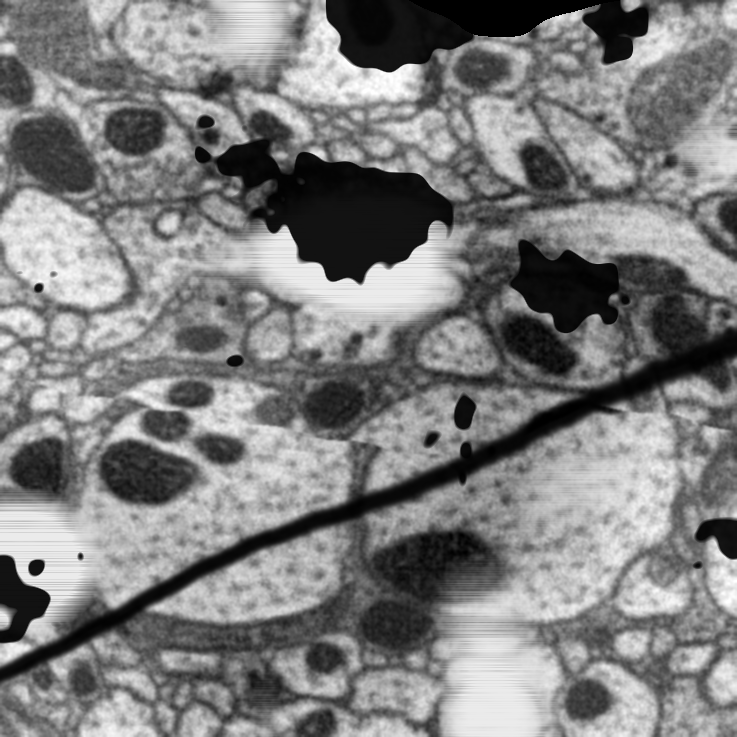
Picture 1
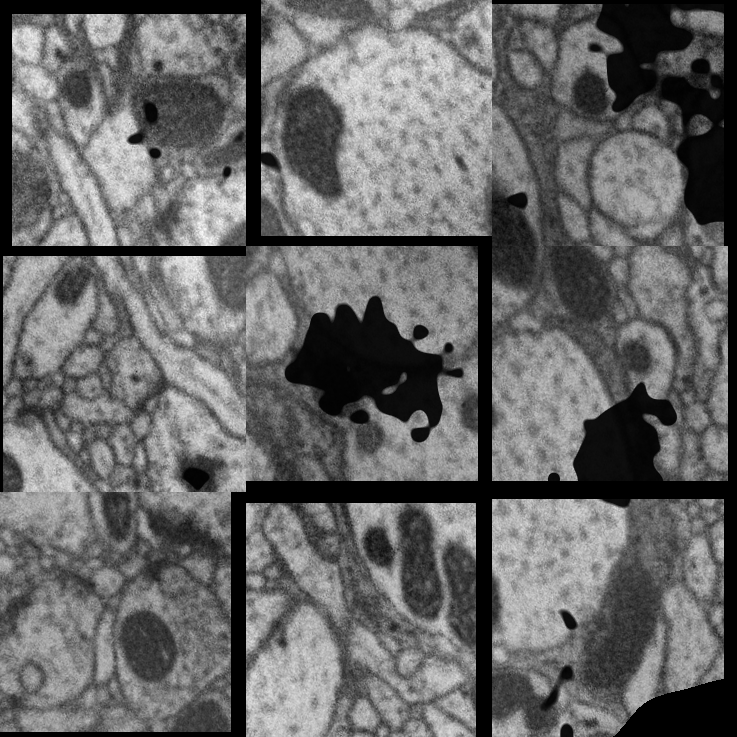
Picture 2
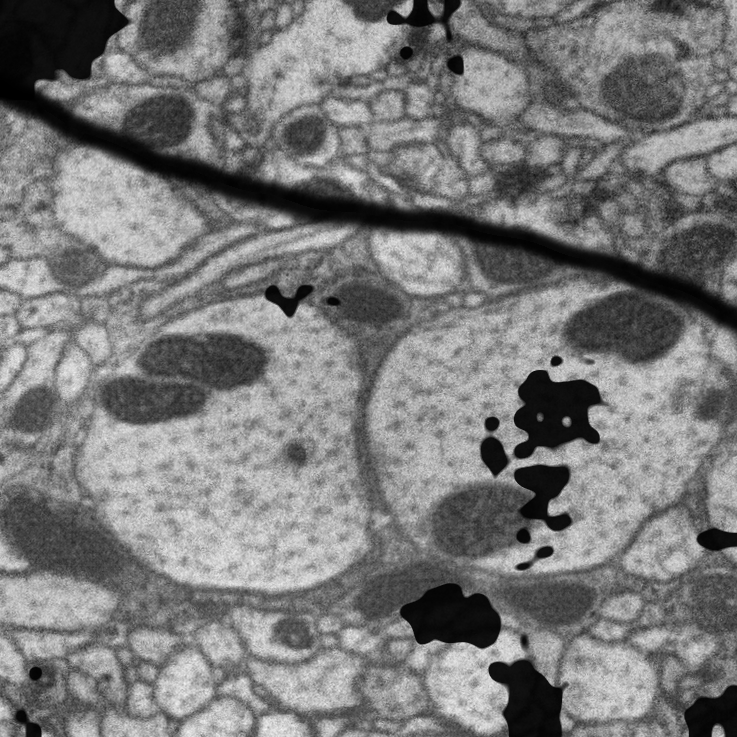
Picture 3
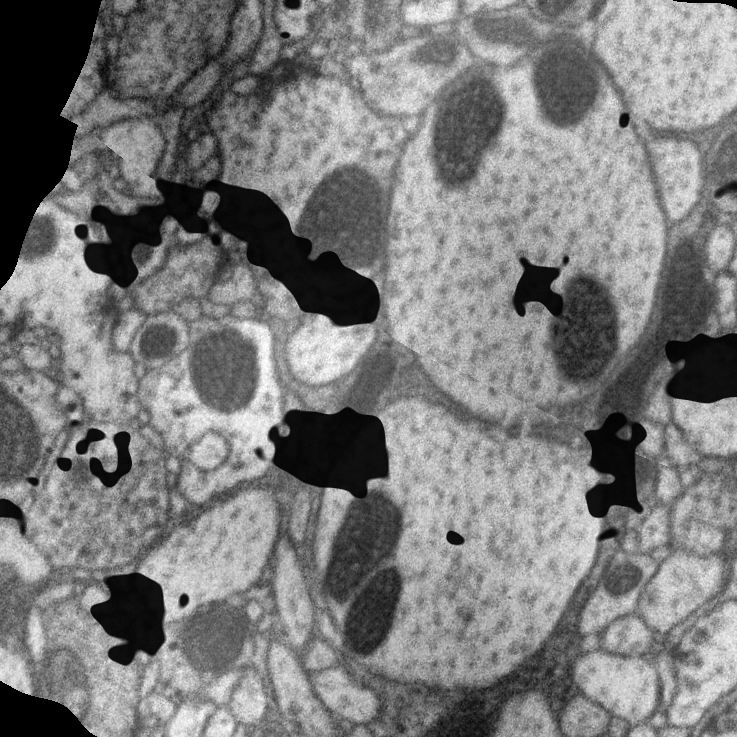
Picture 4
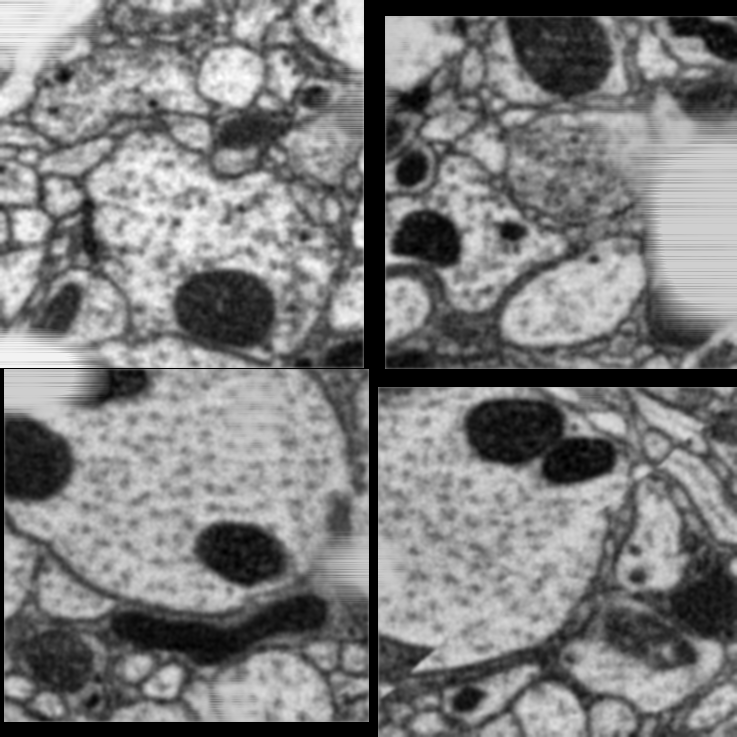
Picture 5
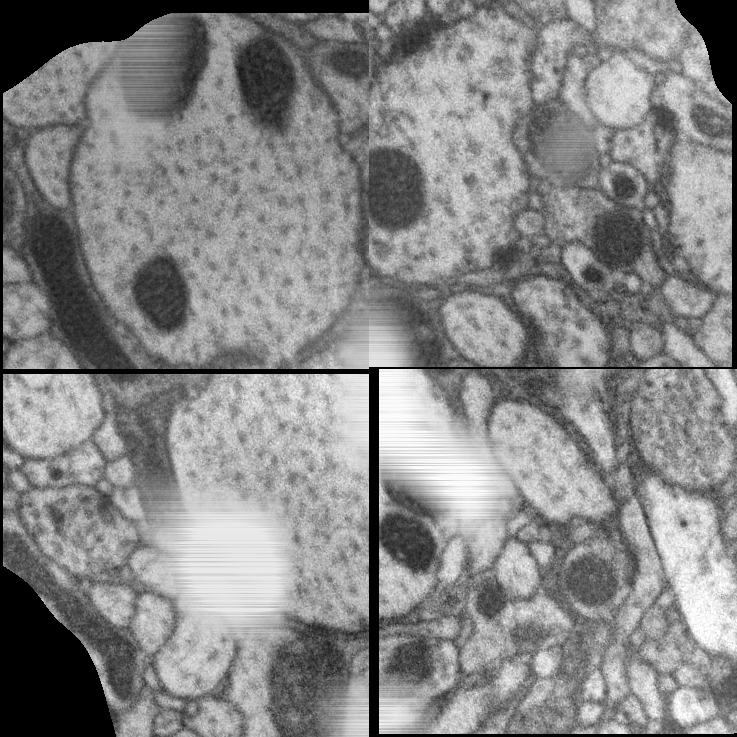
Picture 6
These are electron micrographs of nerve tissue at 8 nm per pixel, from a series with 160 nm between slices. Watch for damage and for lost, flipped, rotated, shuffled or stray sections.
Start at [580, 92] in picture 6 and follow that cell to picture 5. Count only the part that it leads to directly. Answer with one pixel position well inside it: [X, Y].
[76, 101]

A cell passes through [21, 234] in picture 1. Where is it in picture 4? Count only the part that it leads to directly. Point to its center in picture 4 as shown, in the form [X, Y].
[226, 549]

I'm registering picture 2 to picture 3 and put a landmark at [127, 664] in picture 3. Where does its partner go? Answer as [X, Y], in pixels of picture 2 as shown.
[712, 526]

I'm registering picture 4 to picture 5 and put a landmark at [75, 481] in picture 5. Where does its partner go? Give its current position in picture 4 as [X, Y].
[572, 128]

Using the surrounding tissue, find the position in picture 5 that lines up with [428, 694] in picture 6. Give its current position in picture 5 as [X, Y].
[680, 532]

